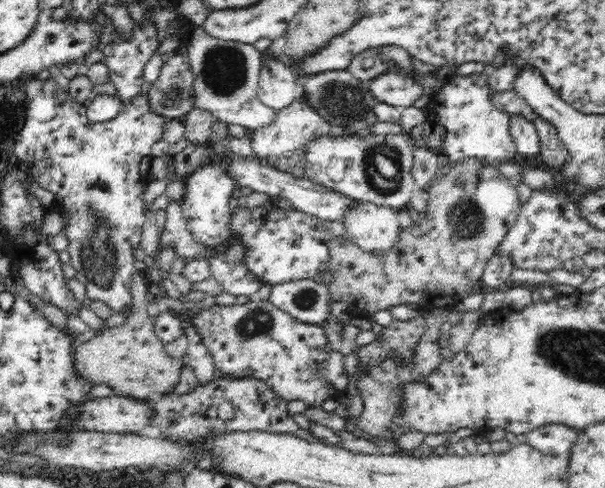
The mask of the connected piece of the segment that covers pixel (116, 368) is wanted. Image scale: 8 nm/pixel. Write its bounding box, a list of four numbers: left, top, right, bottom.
[76,267,188,400]

